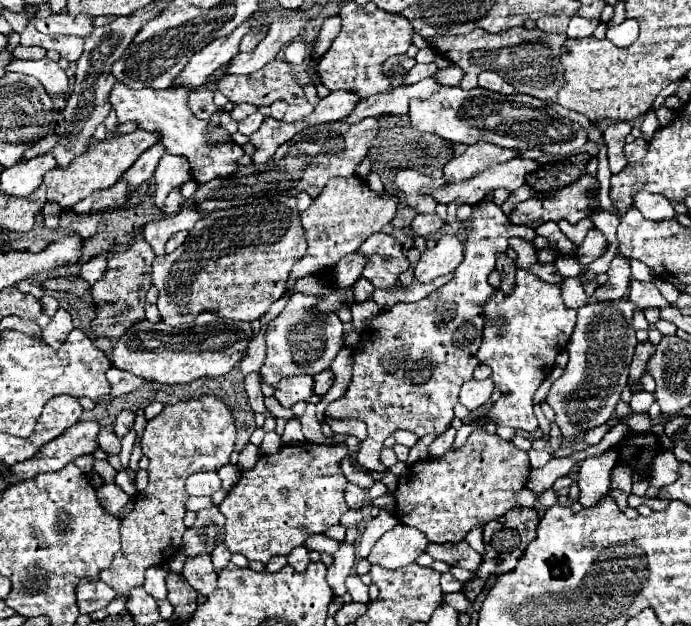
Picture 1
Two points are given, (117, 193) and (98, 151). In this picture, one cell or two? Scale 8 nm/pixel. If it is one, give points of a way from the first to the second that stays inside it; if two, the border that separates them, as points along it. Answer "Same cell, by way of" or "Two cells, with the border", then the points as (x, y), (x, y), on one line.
Two cells, with the border (78, 203), (83, 198), (93, 194), (93, 192), (111, 188), (111, 186), (114, 186), (122, 179)

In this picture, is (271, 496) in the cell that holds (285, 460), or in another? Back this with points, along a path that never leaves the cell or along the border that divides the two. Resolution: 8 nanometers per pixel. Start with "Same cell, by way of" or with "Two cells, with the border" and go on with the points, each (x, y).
Same cell, by way of (275, 484)

